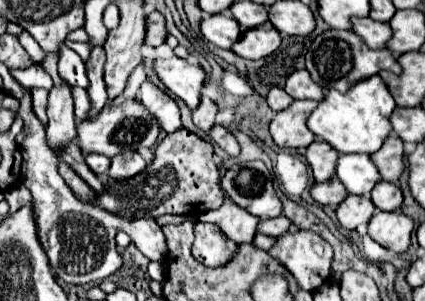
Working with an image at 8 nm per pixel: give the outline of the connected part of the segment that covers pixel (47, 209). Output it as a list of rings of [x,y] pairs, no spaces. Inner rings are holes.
[[[22,87],[24,95],[20,99],[18,115],[24,121],[26,139],[22,141],[22,175],[24,185],[34,197],[34,215],[38,223],[40,243],[50,259],[56,277],[68,285],[86,285],[98,279],[106,279],[120,269],[120,253],[116,251],[114,235],[120,231],[120,217],[100,209],[98,205],[86,205],[74,197],[70,187],[58,175],[58,159],[50,147],[46,147],[44,125],[32,111],[30,89]]]

